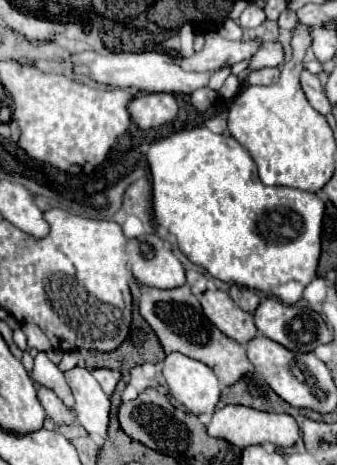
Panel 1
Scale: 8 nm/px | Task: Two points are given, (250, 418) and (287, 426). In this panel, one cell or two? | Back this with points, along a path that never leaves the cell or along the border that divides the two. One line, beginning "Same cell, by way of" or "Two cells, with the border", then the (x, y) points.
Same cell, by way of (269, 427)

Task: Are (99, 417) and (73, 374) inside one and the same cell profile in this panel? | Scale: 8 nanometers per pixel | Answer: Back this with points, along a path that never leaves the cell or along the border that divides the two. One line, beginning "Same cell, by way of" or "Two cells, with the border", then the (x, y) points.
Same cell, by way of (90, 396)

